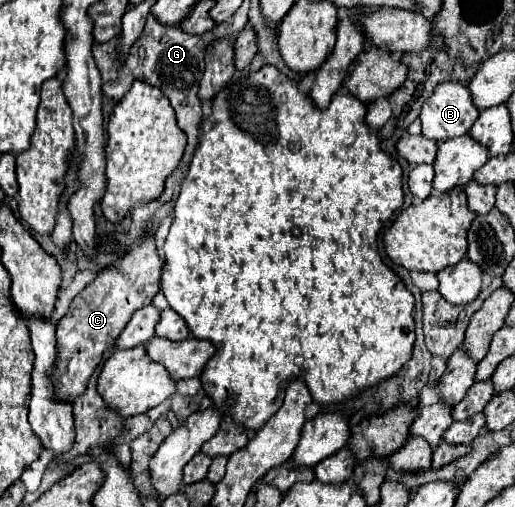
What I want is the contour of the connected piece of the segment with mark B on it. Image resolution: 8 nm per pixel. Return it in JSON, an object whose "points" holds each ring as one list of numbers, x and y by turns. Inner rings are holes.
{"points":[[441,82,421,110,423,134,437,142,463,136,479,118,471,92,461,82]]}

